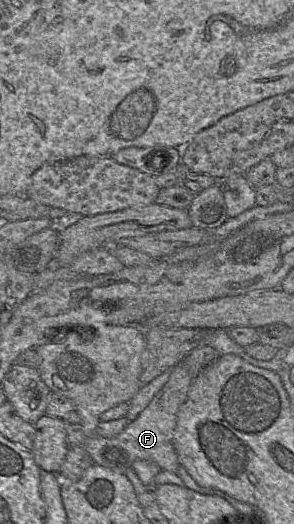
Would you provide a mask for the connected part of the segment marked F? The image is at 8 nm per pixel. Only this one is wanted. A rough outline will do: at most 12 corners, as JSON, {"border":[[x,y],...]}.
{"border":[[177,364],[117,436],[66,423],[69,447],[125,473],[137,460],[176,473],[178,410],[192,378]]}

